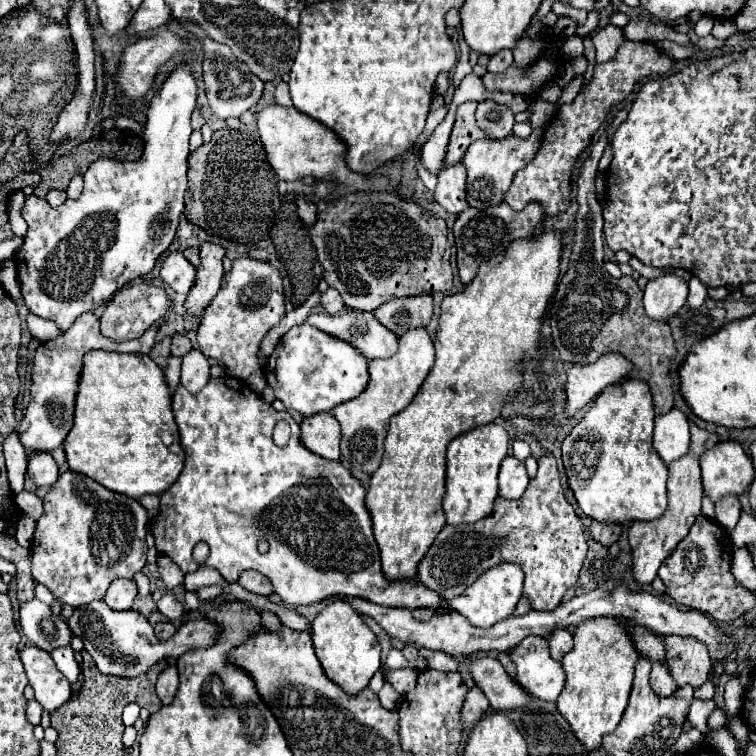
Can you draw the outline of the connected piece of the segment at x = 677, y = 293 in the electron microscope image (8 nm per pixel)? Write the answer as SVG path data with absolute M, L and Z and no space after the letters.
M664 274L644 288L644 308L652 320L668 320L684 304L688 296L688 284L676 274Z

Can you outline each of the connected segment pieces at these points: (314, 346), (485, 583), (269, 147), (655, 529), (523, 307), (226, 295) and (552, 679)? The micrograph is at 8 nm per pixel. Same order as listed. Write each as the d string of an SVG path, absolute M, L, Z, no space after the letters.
M310 324L288 330L276 348L272 364L266 368L268 384L286 408L294 408L304 416L328 412L334 406L356 398L368 384L368 360L352 344L338 340Z
M512 562L496 564L496 568L490 568L488 572L484 572L484 576L480 576L470 588L466 588L460 596L456 596L456 600L450 602L450 608L466 616L472 626L490 628L496 622L512 616L522 596L522 584L524 584L524 572L520 564L512 564Z
M270 104L256 114L258 134L266 150L266 158L270 166L276 170L280 180L296 180L304 176L312 178L332 178L340 184L348 184L354 190L384 190L390 182L382 176L362 176L352 172L346 162L346 146L338 140L338 136L326 128L324 124L304 116L296 108L284 108L278 104Z
M690 422L690 434L692 434L690 450L668 466L670 468L668 508L666 508L664 516L660 516L660 520L652 520L652 522L632 522L632 526L628 530L628 540L630 540L630 548L632 548L632 576L638 584L652 584L652 580L658 576L660 564L670 556L670 552L676 548L676 544L690 532L696 516L700 514L700 502L702 502L704 490L702 490L698 460L706 450L710 450L718 444L718 436L714 432L698 428L694 422Z
M546 230L530 240L514 240L504 254L490 256L480 264L474 280L458 294L444 296L440 304L438 332L434 338L436 362L430 368L414 400L390 418L390 428L384 440L384 458L380 468L370 478L366 506L372 514L374 536L382 556L382 570L390 580L416 576L418 562L432 546L434 538L446 524L442 510L446 484L446 448L466 430L494 422L508 398L514 398L522 388L522 372L528 360L534 360L540 348L540 326L546 314L550 296L556 290L560 276L562 232Z
M236 258L232 268L224 274L222 288L206 308L198 326L200 350L206 358L222 362L234 378L246 380L252 372L260 370L256 358L258 346L262 338L278 326L284 314L284 290L278 268L254 258Z
M526 636L510 650L516 666L516 682L534 698L554 702L564 688L562 664L552 660L548 644L540 636Z

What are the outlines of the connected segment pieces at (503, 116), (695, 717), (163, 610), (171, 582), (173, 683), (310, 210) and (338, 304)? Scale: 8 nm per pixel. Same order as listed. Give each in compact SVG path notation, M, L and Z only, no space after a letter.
M480 102L476 110L478 126L486 132L490 138L506 138L512 134L512 110L508 106L496 104L496 102Z
M702 700L702 702L692 702L690 712L688 712L688 720L702 732L702 736L708 736L708 726L706 726L706 716L716 708L716 704L712 700Z
M164 594L164 596L158 600L156 608L158 608L158 612L160 612L162 616L166 616L168 620L182 618L182 614L184 614L184 606L178 602L178 598L176 598L174 594Z
M160 556L160 560L158 560L158 572L160 572L160 580L168 588L174 588L174 586L182 584L184 574L180 572L180 568L176 568L176 564L172 564L172 560L168 560L168 556Z
M168 666L158 676L158 684L156 684L156 692L158 692L158 698L162 700L162 704L170 704L176 696L176 690L178 690L178 670L176 670L176 666Z
M300 196L296 204L298 204L298 216L302 218L302 222L306 226L312 226L316 222L316 204L304 196Z
M328 288L328 290L320 296L320 304L322 304L322 308L324 308L328 314L338 314L340 310L344 310L342 296L340 296L334 288Z

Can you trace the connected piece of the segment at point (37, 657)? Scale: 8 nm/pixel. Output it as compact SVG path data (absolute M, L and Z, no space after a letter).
M34 644L20 648L20 660L24 664L24 672L28 676L30 686L34 688L34 696L44 708L44 712L52 712L60 708L70 696L70 682L56 668L52 656Z

